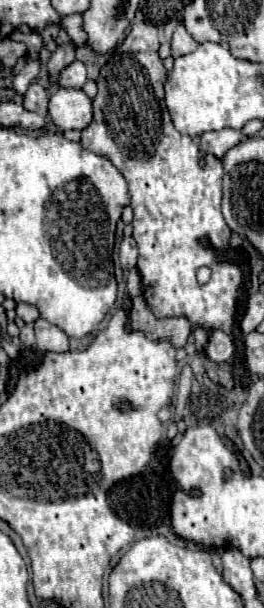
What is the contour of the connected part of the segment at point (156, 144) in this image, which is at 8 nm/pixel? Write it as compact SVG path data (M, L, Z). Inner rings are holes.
M137 21L123 45L113 51L113 57L101 67L97 81L97 97L93 99L93 121L83 129L81 147L97 155L105 155L113 165L121 169L129 183L131 209L133 209L133 237L139 247L139 271L143 283L143 295L157 317L187 317L191 325L203 325L205 329L221 329L231 333L237 291L243 281L241 269L233 263L221 261L219 255L227 251L231 229L221 215L221 177L223 163L217 157L201 157L199 137L179 133L165 107L163 83L167 81L167 69L157 55L159 37L157 27L147 21ZM207 265L211 279L199 285L195 275L197 269Z

